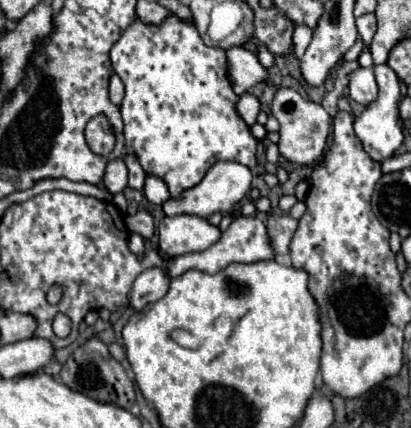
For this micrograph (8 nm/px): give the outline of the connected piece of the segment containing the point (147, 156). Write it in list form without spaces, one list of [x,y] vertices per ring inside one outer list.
[[[176,16],[166,18],[160,26],[146,26],[134,20],[112,46],[110,60],[114,72],[126,84],[126,94],[120,104],[126,150],[140,160],[146,174],[156,174],[168,184],[172,198],[178,198],[184,188],[198,184],[214,162],[232,160],[248,168],[256,166],[258,142],[252,138],[246,122],[236,114],[238,96],[228,80],[226,52],[206,46],[192,24]]]

